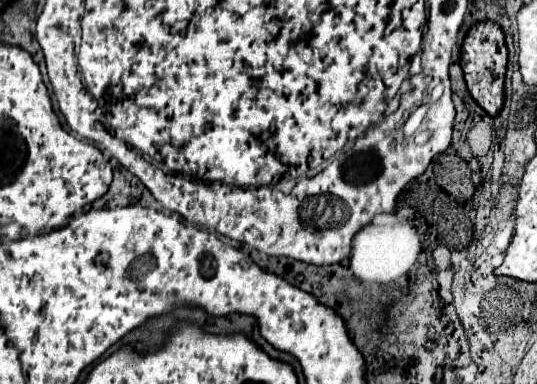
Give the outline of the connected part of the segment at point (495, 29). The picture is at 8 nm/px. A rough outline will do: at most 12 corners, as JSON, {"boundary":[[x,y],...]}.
{"boundary":[[474,25],[460,65],[474,101],[504,105],[508,49],[500,25]]}

